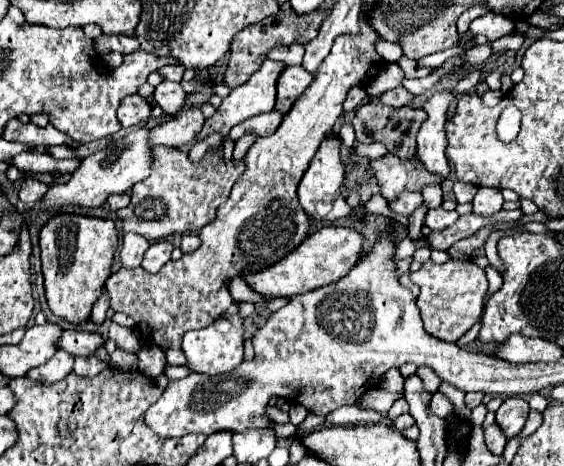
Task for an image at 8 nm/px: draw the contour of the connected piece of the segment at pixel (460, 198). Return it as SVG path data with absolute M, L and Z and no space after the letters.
M460 181L454 183L454 195L456 195L458 203L472 203L476 191L478 189L472 187L472 185L466 185L466 183L460 183Z

